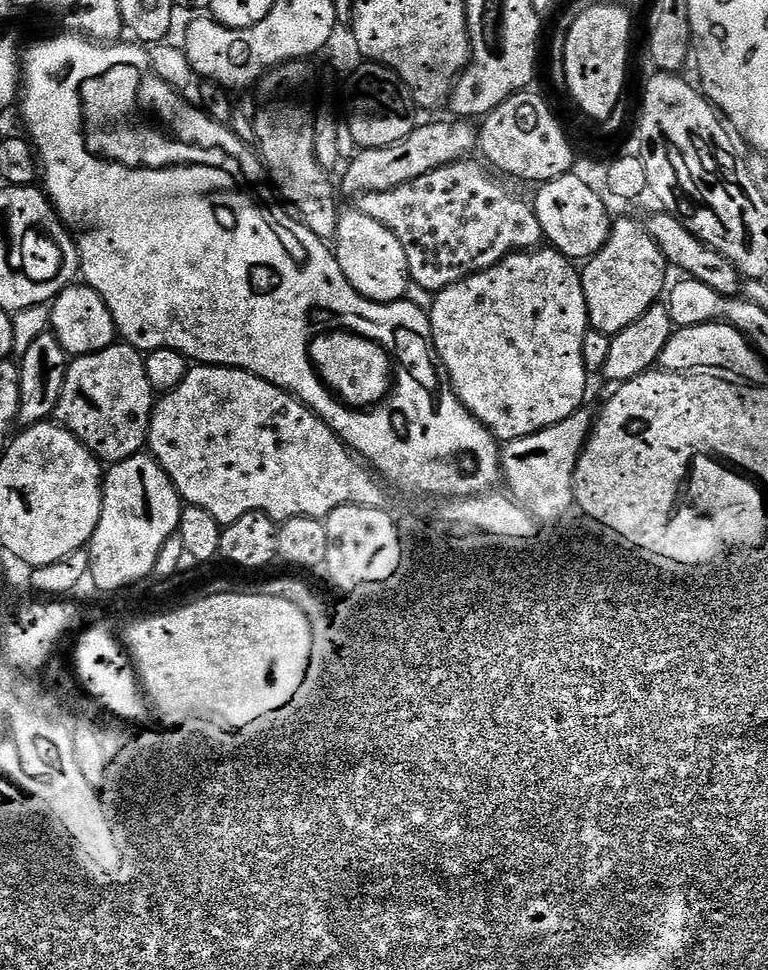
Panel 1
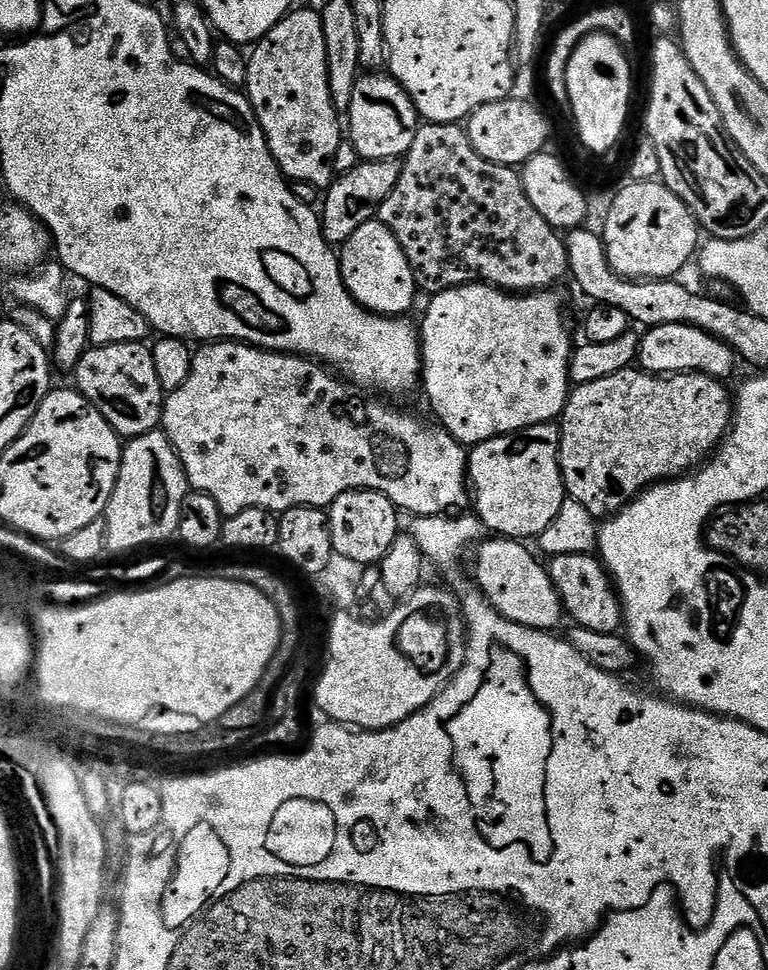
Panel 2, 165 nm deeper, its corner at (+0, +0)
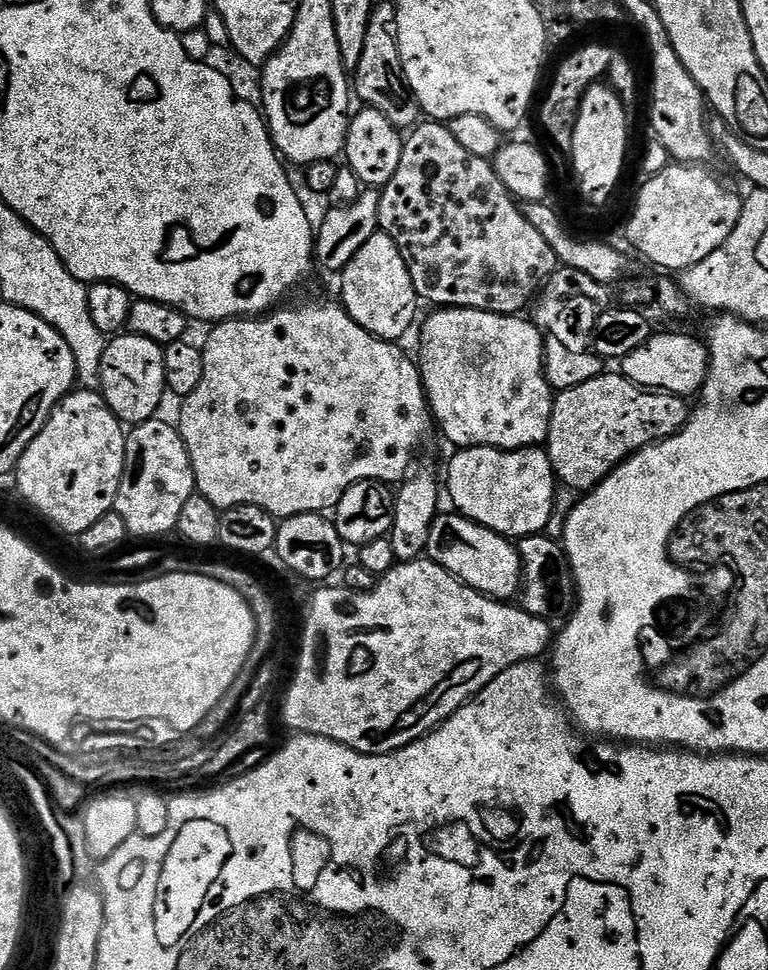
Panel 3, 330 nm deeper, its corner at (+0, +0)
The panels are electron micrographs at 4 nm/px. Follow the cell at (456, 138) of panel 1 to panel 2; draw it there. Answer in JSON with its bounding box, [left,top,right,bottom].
[322,160,400,246]

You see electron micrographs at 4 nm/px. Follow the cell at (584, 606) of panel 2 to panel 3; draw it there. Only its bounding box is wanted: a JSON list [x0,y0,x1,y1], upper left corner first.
[519,534,576,622]

